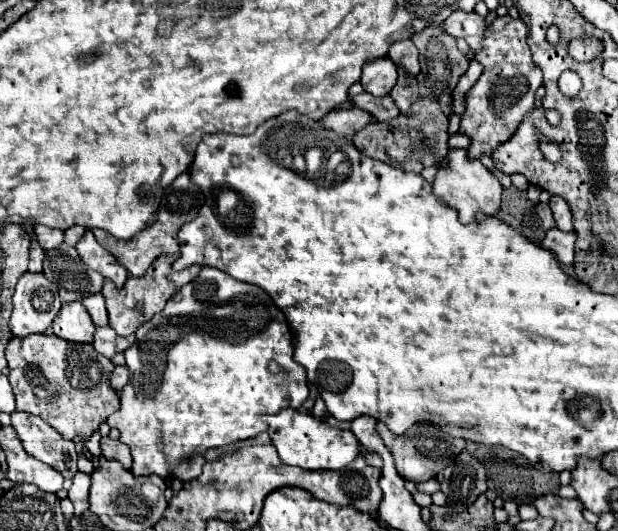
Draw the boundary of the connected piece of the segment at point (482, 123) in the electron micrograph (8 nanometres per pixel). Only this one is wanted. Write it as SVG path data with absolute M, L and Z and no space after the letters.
M511 16L495 18L495 22L485 28L483 46L475 56L475 60L481 62L485 70L479 82L469 90L467 110L461 116L459 130L461 134L467 134L471 138L471 144L467 149L471 159L479 159L485 154L486 148L493 147L495 150L499 144L509 140L517 126L521 124L523 116L533 110L535 90L543 84L543 74L533 64L525 38L527 26L523 24L521 18L517 20L513 20Z

